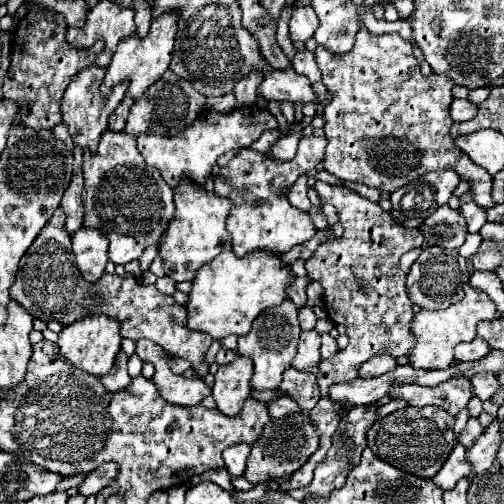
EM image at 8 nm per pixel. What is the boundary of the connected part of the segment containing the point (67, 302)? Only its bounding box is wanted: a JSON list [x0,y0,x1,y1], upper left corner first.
[10,208,212,376]

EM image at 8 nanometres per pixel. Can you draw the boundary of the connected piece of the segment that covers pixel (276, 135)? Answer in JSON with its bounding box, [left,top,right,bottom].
[251,129,281,154]

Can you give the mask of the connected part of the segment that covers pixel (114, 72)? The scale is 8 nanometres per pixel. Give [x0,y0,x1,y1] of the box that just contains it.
[100,14,178,100]

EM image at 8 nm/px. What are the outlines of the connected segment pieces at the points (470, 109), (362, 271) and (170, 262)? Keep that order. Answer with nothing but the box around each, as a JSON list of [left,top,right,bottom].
[[450,98,478,122],[280,182,424,492],[160,182,232,282]]

